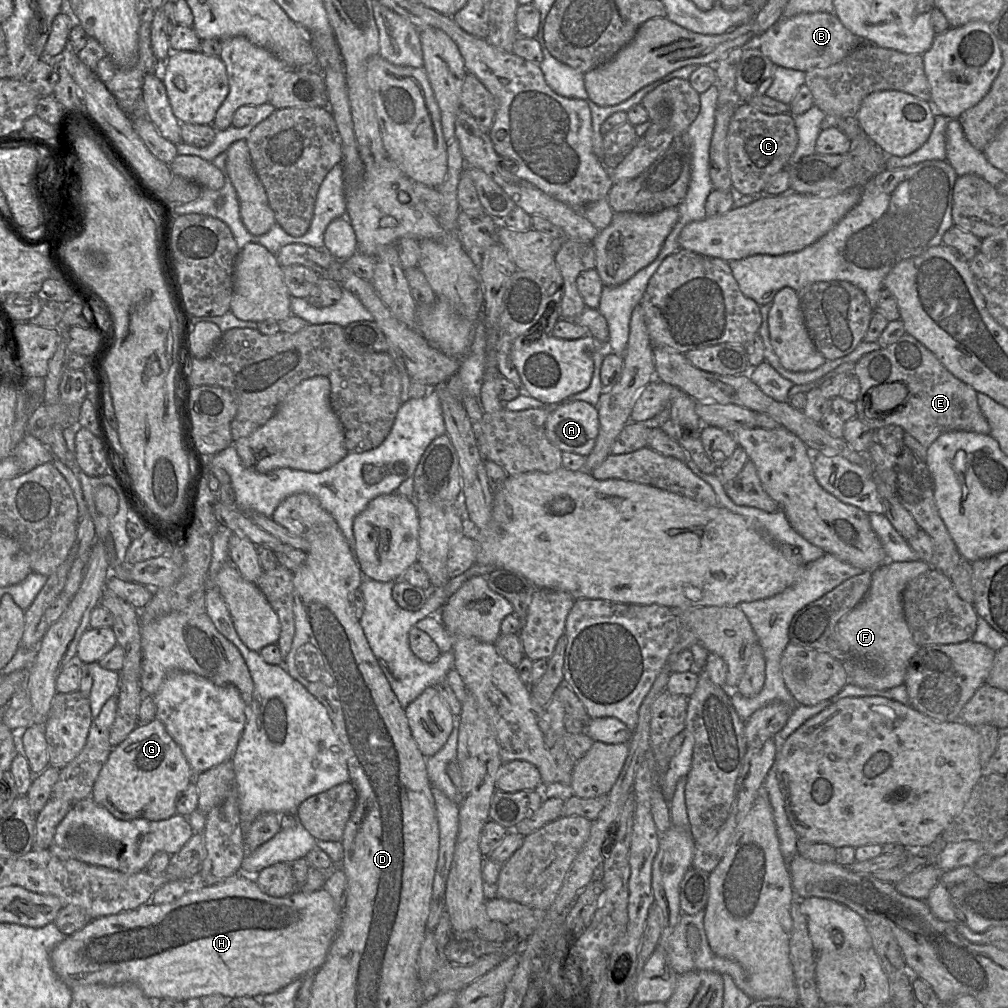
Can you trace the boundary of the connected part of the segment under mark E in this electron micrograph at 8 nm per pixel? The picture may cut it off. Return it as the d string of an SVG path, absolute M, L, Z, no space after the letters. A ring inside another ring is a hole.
M905 333L898 341L863 356L856 364L854 374L860 383L856 404L856 417L868 427L879 428L894 425L913 436L926 449L942 434L967 431L990 435L990 426L977 400L977 392L954 377L918 340ZM903 383L908 395L903 404L885 415L875 414L872 407L872 389L881 384Z

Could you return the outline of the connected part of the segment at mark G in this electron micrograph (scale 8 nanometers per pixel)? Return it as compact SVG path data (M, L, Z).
M155 719L146 725L136 726L122 743L112 749L94 783L91 796L95 803L107 809L118 820L166 820L177 813L176 800L194 778L182 750L169 736L163 724Z

